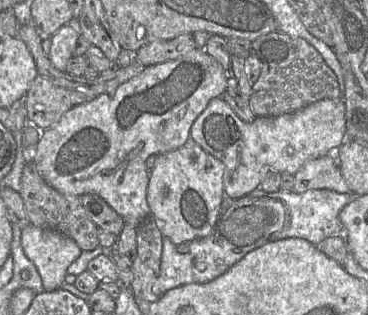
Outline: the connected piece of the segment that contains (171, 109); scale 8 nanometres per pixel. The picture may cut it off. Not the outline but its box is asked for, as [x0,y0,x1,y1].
[29,48,226,224]

